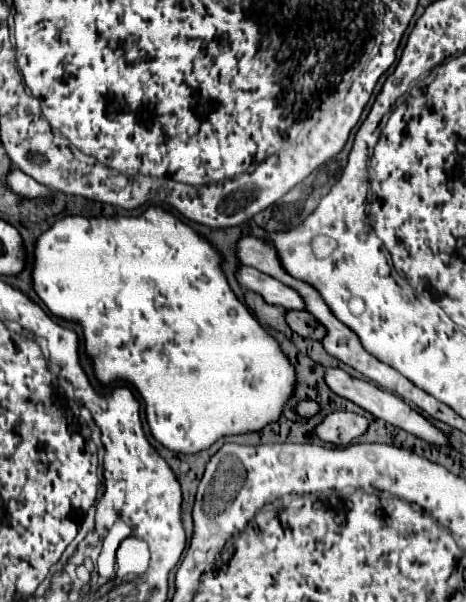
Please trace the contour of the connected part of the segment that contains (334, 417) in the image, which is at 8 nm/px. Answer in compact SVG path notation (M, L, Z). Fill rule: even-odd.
M334 411L324 417L324 421L314 429L314 433L328 443L348 445L352 439L360 437L368 429L370 421L362 415L350 411Z

